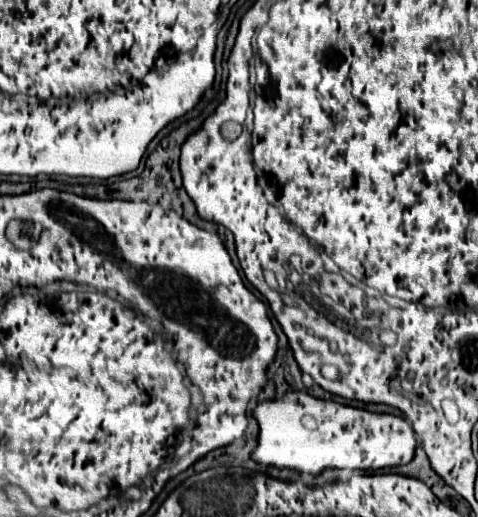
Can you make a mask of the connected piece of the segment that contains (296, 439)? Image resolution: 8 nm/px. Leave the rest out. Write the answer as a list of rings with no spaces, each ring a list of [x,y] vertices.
[[[288,392],[258,402],[252,410],[258,422],[256,450],[250,460],[276,470],[320,476],[326,470],[380,470],[408,464],[416,438],[412,426],[394,414],[370,414],[354,406],[314,398],[308,392]]]

